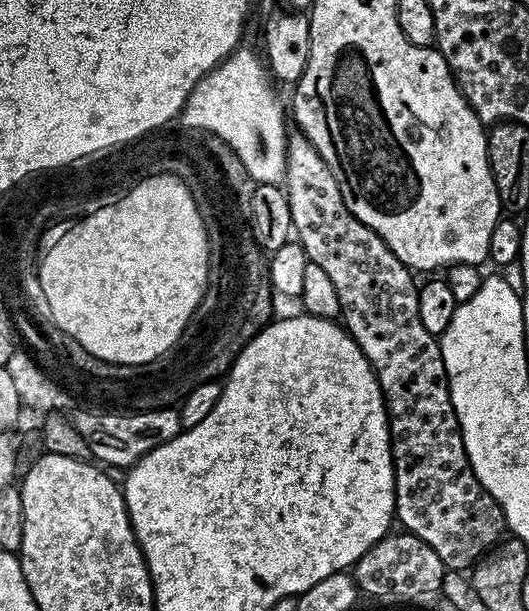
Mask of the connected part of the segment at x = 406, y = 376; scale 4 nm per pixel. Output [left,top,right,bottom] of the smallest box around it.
[285,133,505,572]

